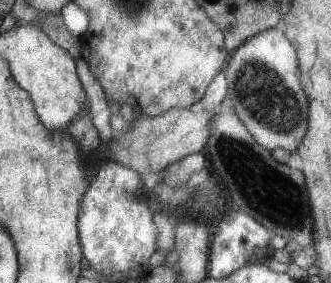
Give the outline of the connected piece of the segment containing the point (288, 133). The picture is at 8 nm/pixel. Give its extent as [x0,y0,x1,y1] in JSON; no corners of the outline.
[224,26,307,151]

